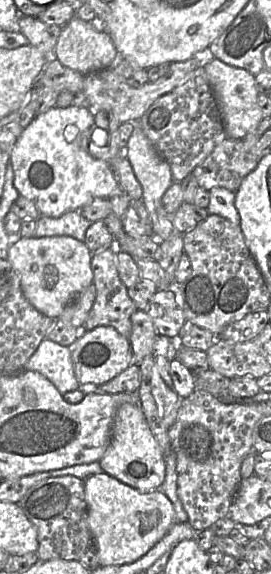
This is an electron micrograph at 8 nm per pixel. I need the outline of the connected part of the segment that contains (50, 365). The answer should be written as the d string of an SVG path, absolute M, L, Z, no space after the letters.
M45 338L41 342L38 349L27 362L26 369L41 373L59 390L62 395L69 391L78 390L81 387L74 371L72 349L60 345L49 338Z

